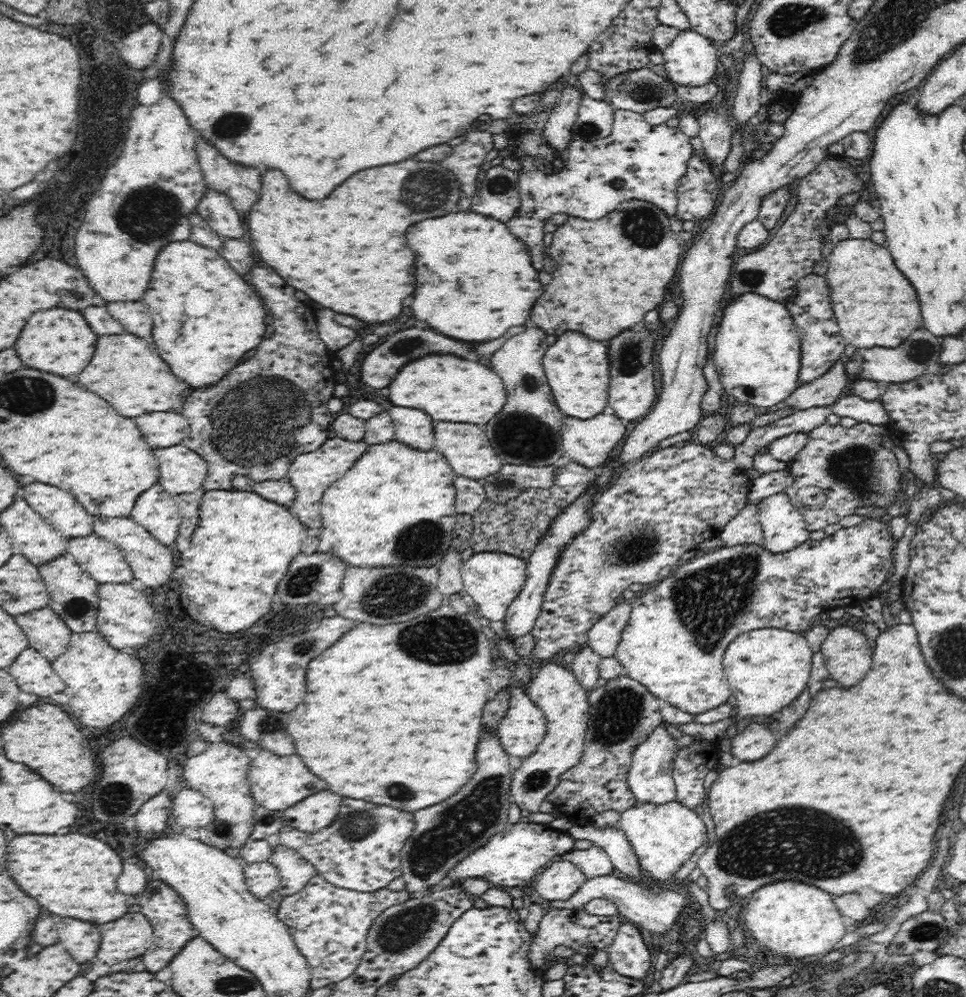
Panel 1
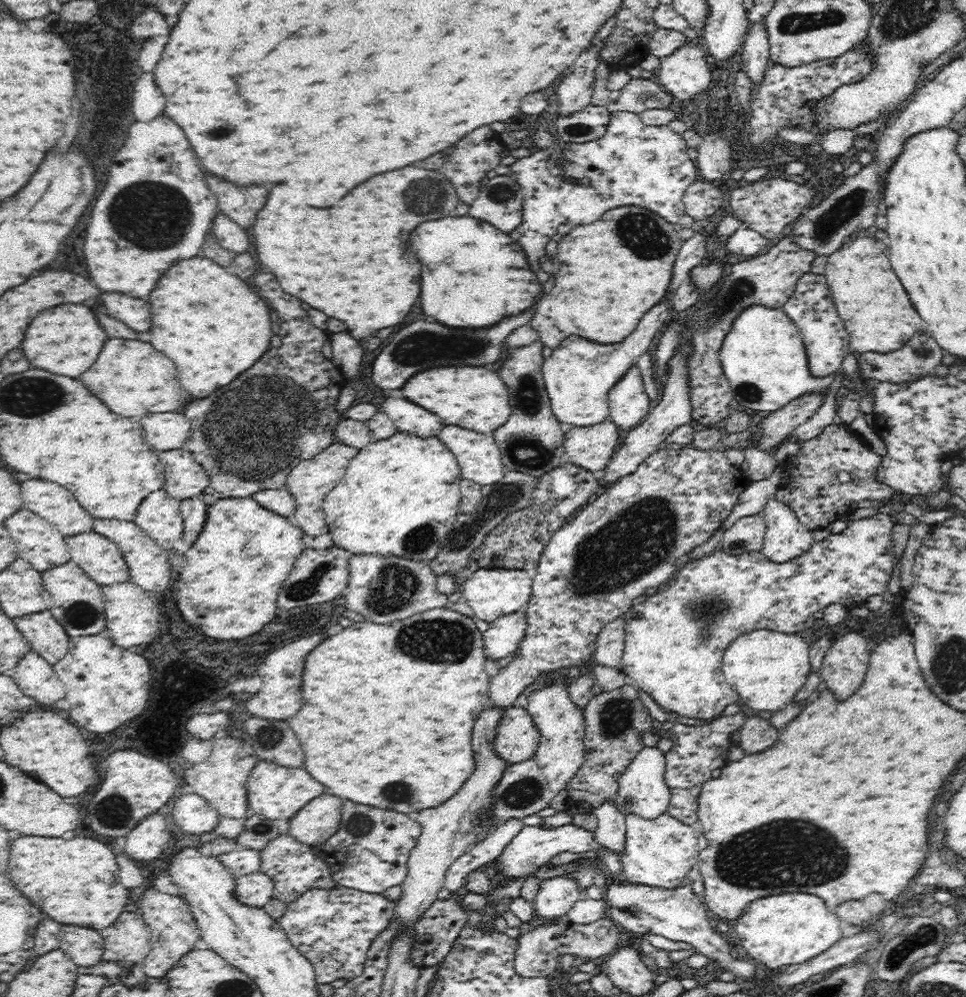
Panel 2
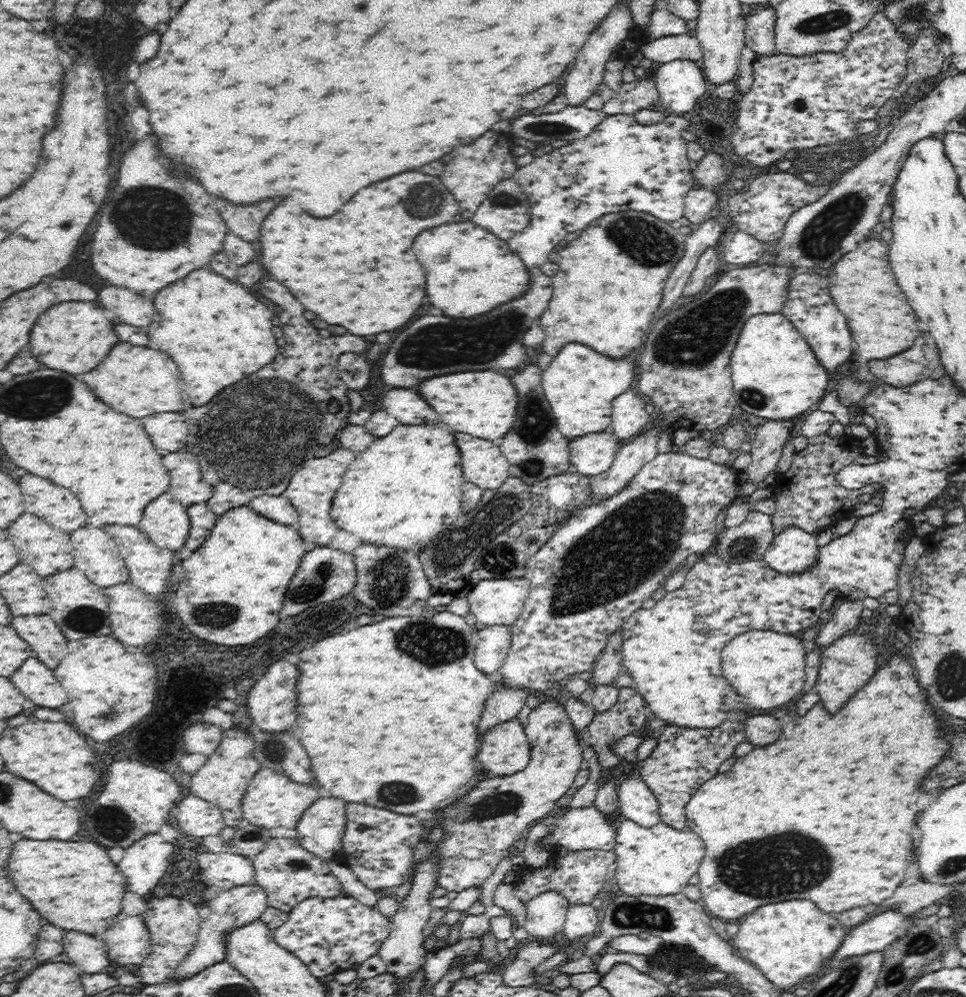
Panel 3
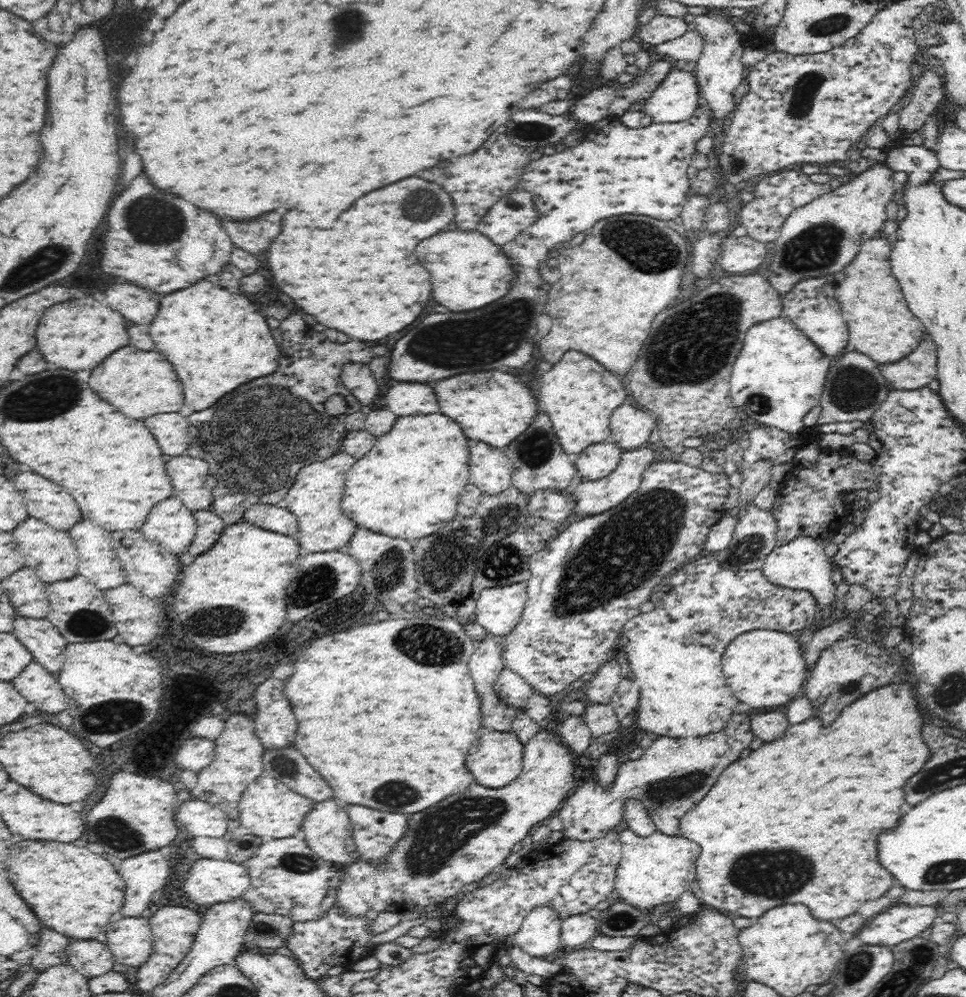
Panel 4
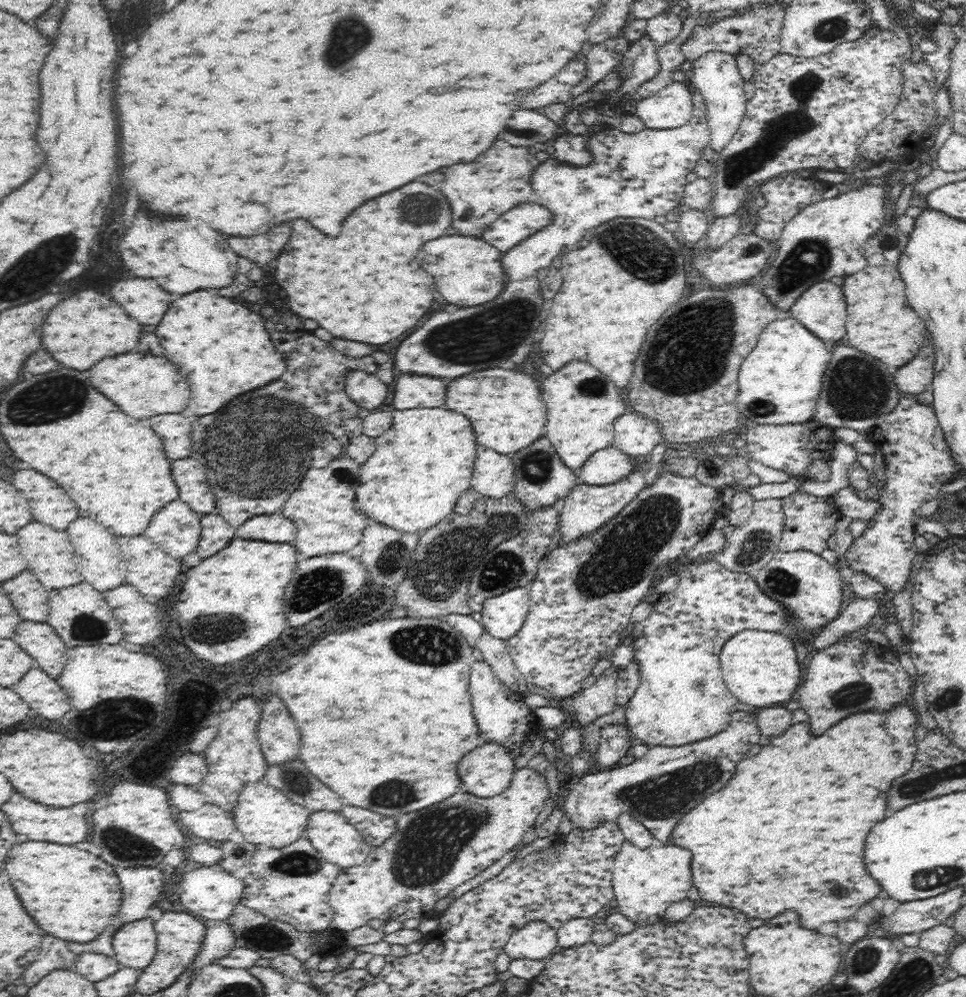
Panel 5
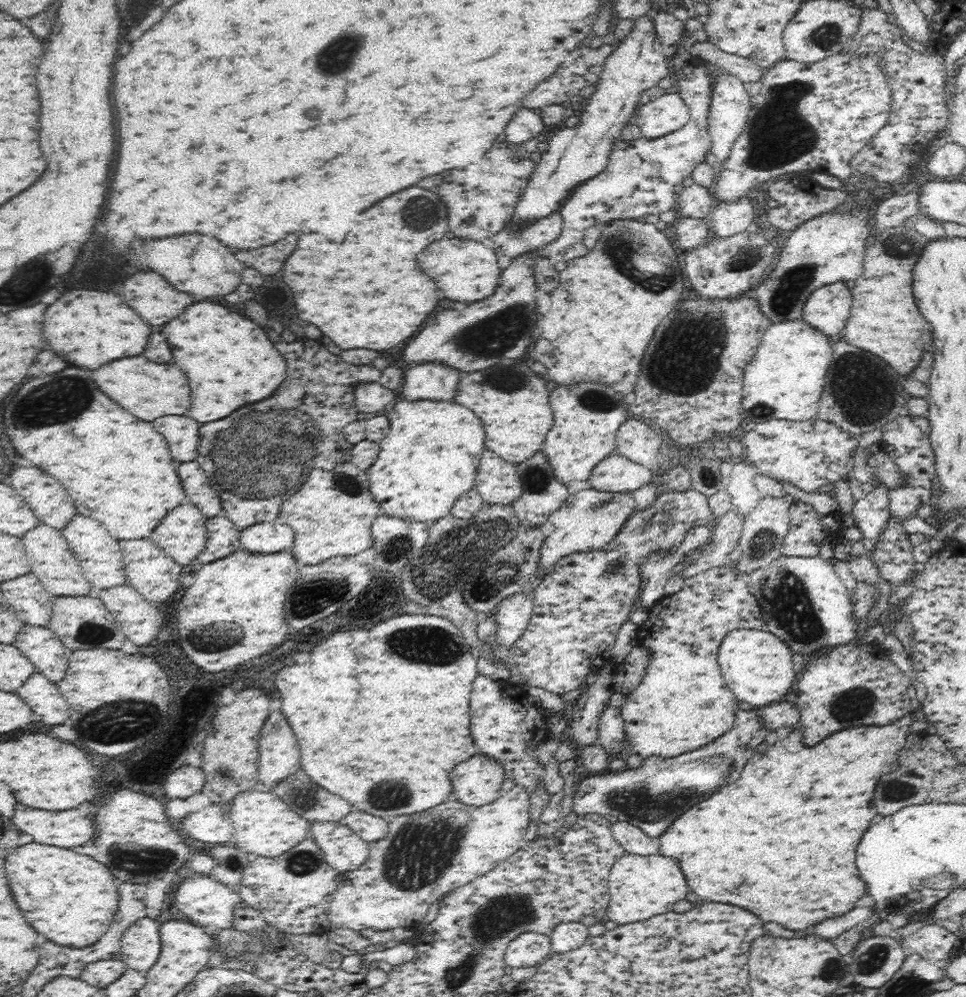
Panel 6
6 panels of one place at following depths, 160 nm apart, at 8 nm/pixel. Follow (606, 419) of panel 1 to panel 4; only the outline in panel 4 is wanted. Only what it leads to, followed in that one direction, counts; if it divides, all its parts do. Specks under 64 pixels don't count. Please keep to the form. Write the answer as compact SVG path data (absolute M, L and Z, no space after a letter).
M610 442L592 444L574 457L575 468L585 481L601 480L618 468L623 451Z

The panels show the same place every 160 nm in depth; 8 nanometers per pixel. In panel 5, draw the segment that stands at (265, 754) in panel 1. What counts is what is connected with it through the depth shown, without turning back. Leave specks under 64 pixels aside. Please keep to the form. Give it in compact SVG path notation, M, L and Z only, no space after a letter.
M264 780L256 781L240 790L237 802L230 808L234 826L244 842L264 848L281 849L304 836L311 812L292 802L282 791Z

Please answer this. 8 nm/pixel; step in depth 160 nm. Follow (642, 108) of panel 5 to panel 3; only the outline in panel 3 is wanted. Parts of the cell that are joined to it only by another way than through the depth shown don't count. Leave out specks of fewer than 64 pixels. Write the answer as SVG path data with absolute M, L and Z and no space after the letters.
M674 60L653 72L658 100L666 114L690 112L706 92L704 73L694 61Z

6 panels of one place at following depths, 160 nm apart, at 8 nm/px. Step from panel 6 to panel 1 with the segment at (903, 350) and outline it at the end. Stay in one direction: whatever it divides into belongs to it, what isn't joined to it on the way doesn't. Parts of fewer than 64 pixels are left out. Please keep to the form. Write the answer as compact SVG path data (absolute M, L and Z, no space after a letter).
M848 238L836 242L828 256L826 280L842 336L857 350L874 346L896 348L906 340L906 336L922 326L920 304L914 288L896 268L890 252L870 238Z

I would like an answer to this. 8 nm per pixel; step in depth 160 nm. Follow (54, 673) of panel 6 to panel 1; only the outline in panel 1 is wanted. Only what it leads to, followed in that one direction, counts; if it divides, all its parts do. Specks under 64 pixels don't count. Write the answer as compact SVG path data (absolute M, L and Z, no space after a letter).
M49 606L40 610L33 610L26 614L21 614L15 617L15 621L20 625L24 634L29 640L30 648L37 650L42 656L46 657L50 662L54 662L58 656L66 652L70 644L71 632L66 626L66 623L58 617Z

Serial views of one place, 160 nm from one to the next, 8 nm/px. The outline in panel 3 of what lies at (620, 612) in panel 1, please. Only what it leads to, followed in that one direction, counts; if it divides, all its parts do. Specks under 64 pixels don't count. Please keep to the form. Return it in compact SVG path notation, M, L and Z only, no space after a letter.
M616 631L610 635L606 648L597 656L594 663L592 678L589 683L593 688L598 686L614 685L617 678L624 672L622 652L622 635L620 631Z

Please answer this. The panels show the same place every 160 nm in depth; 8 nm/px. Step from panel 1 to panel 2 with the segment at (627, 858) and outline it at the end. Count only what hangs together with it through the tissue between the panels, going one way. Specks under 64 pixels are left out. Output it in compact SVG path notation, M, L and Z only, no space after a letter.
M604 800L598 807L593 808L598 819L593 837L607 850L622 853L625 838L625 816L618 810L612 800Z

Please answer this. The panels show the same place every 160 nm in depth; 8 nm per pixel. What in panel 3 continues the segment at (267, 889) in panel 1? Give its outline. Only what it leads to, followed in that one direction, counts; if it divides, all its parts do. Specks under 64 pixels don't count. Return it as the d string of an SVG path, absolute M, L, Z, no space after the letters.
M256 884L239 886L232 890L215 892L209 897L206 907L210 910L210 916L202 921L198 930L196 943L186 959L174 970L170 980L181 981L196 976L205 968L220 962L226 962L225 938L234 930L244 928L252 922L259 921L260 916L267 910L267 897L261 886Z

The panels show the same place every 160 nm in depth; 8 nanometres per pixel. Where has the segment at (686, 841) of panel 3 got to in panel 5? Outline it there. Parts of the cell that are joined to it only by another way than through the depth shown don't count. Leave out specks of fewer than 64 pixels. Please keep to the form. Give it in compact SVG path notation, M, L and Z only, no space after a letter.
M625 841L612 868L613 897L618 903L618 914L642 926L659 922L674 903L685 900L693 886L690 874L692 854L686 848L657 843L650 848L638 849Z

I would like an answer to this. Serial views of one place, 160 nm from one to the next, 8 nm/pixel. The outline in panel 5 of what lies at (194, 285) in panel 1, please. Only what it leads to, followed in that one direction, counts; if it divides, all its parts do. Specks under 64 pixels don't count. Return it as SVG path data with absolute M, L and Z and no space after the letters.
M208 290L192 292L176 300L166 312L166 316L162 318L162 322L158 324L156 336L162 340L166 358L170 358L180 368L180 372L188 378L192 390L188 408L196 416L206 416L210 412L216 412L236 396L254 390L256 386L264 386L278 380L278 376L282 376L282 372L286 370L282 354L274 348L270 334L264 328L264 320L258 314L250 312L248 308L240 304L232 304L228 298L214 296Z

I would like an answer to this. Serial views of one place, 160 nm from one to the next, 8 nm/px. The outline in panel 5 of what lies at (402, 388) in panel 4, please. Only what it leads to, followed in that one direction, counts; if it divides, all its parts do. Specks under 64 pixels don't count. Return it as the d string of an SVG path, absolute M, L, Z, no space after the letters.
M402 374L394 384L394 402L397 410L408 408L438 408L446 402L446 382L434 376Z

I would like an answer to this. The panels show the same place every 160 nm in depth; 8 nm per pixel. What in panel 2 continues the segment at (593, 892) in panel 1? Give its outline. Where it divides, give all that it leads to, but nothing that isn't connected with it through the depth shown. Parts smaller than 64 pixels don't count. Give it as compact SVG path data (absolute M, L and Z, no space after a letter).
M622 883L619 886L605 888L608 919L612 920L620 930L635 934L658 934L674 942L685 942L696 949L697 954L704 955L710 962L716 963L724 971L728 971L737 980L756 980L757 966L751 961L732 958L731 947L725 935L710 926L708 910L705 904L693 892L690 886L674 889L652 888L649 886Z

